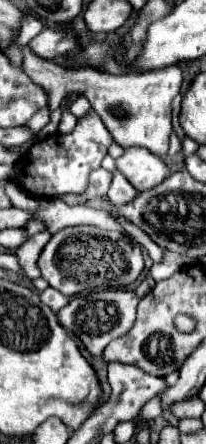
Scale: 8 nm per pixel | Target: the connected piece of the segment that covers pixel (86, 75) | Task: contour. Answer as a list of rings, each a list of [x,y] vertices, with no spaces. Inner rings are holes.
[[[25,44],[21,46],[23,52],[23,70],[29,74],[29,78],[43,86],[45,92],[49,92],[49,110],[53,112],[59,108],[61,98],[69,94],[83,94],[93,110],[101,116],[103,124],[111,132],[113,140],[123,146],[143,146],[151,150],[157,156],[165,156],[169,150],[169,136],[173,132],[171,126],[171,100],[181,90],[181,68],[179,66],[167,66],[163,70],[145,72],[145,74],[107,74],[93,68],[79,68],[79,70],[67,70],[61,68],[55,62],[49,62],[45,58],[39,58],[37,54],[31,54],[31,48]]]

